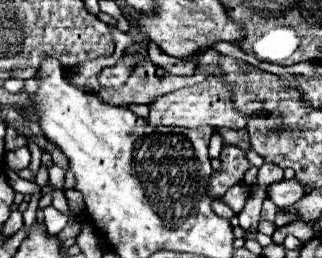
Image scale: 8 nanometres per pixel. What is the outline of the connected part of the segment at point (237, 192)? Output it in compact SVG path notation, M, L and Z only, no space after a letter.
M240 182L240 184L232 186L232 188L222 196L222 202L226 202L226 204L234 210L234 214L240 214L242 208L244 208L244 204L246 204L246 200L248 200L248 194L250 194L250 188Z

